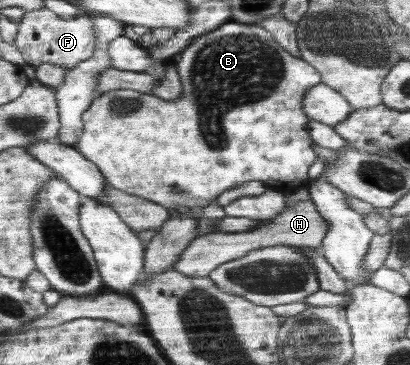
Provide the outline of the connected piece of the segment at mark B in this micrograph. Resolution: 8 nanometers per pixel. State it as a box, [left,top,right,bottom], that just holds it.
[74,19,320,210]

